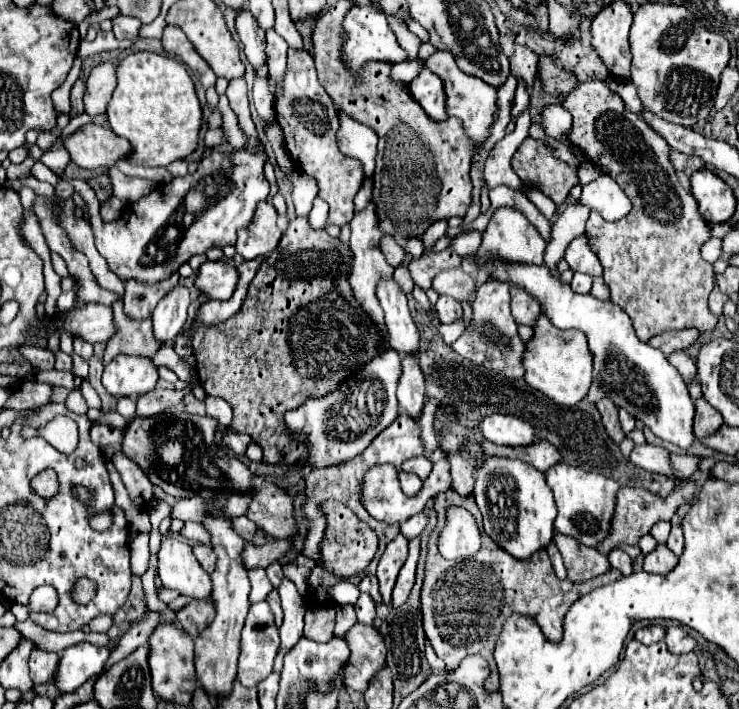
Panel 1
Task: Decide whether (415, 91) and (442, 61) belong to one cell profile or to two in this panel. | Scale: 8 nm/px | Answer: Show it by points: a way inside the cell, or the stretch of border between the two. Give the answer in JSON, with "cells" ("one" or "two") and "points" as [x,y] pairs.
{"cells":"two","points":[[424,63],[434,73],[437,73],[444,82],[444,91],[447,97],[445,108],[446,113],[449,115],[449,118]]}

